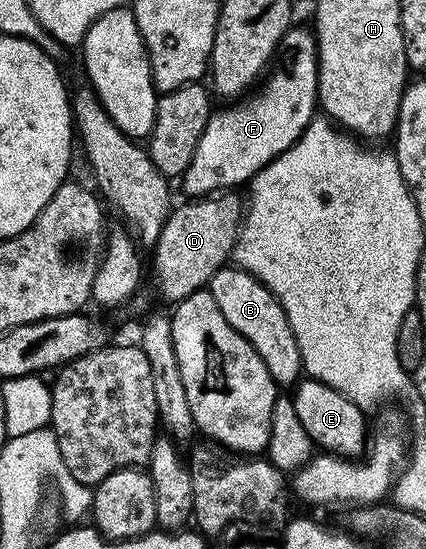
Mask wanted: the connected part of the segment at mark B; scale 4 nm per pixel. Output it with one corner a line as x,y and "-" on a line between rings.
226,265
213,274
208,288
211,297
215,297
215,305
219,305
219,313
227,317
227,325
235,329
259,353
263,365
267,365
267,373
282,388
289,389
302,378
301,354
295,341
295,333
287,321
287,313
281,308
281,302
266,289
265,284
258,281
242,267

